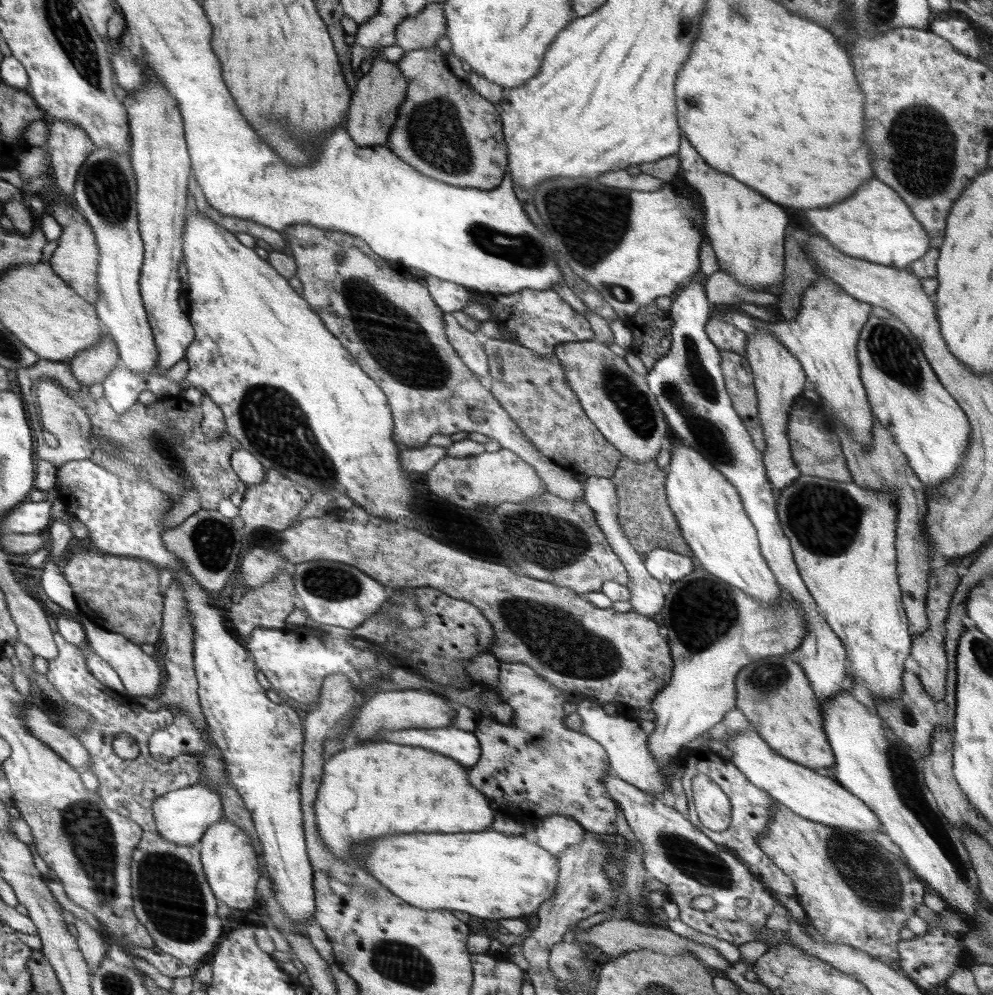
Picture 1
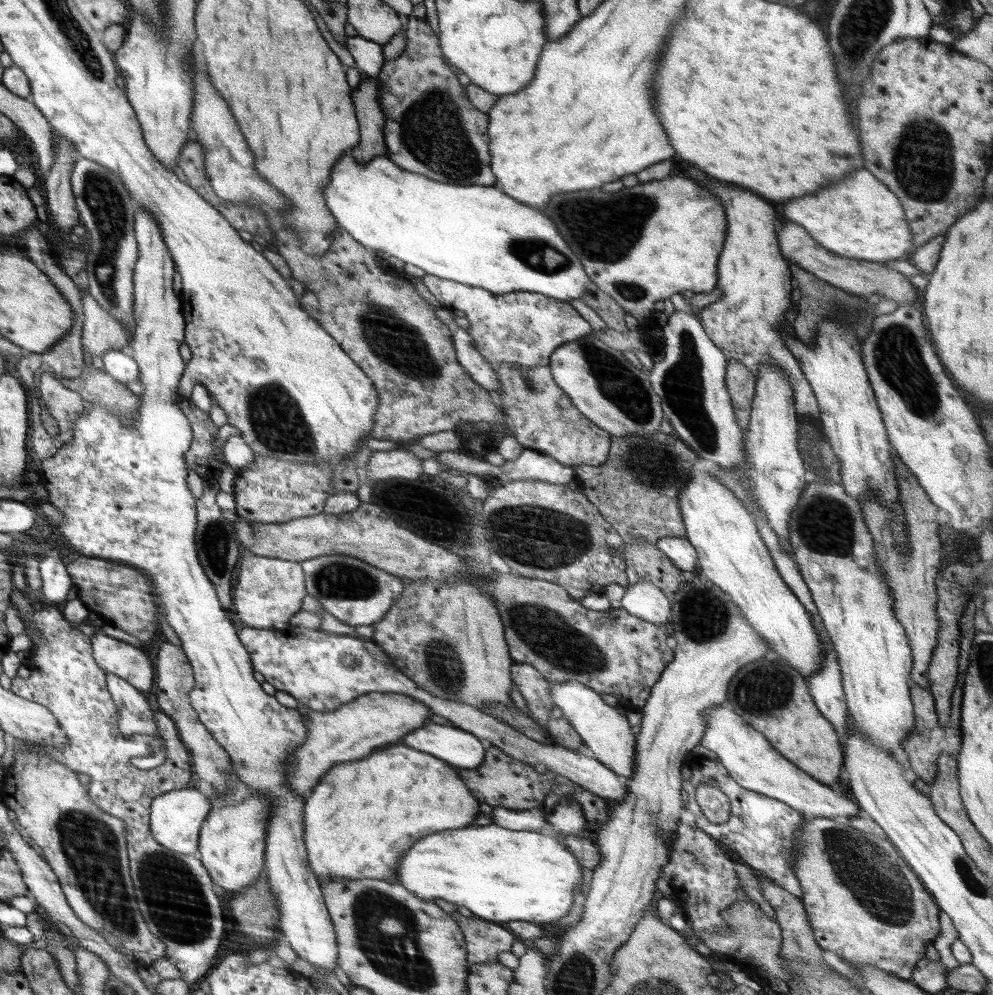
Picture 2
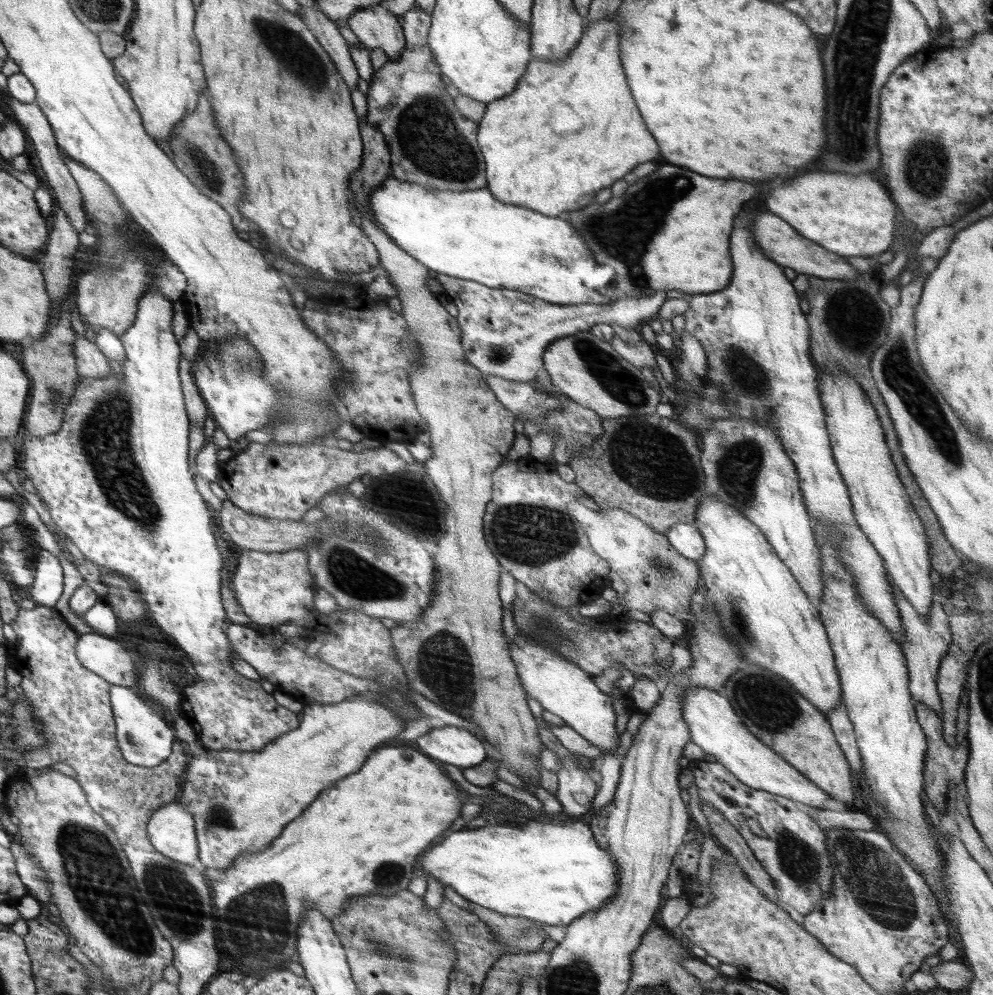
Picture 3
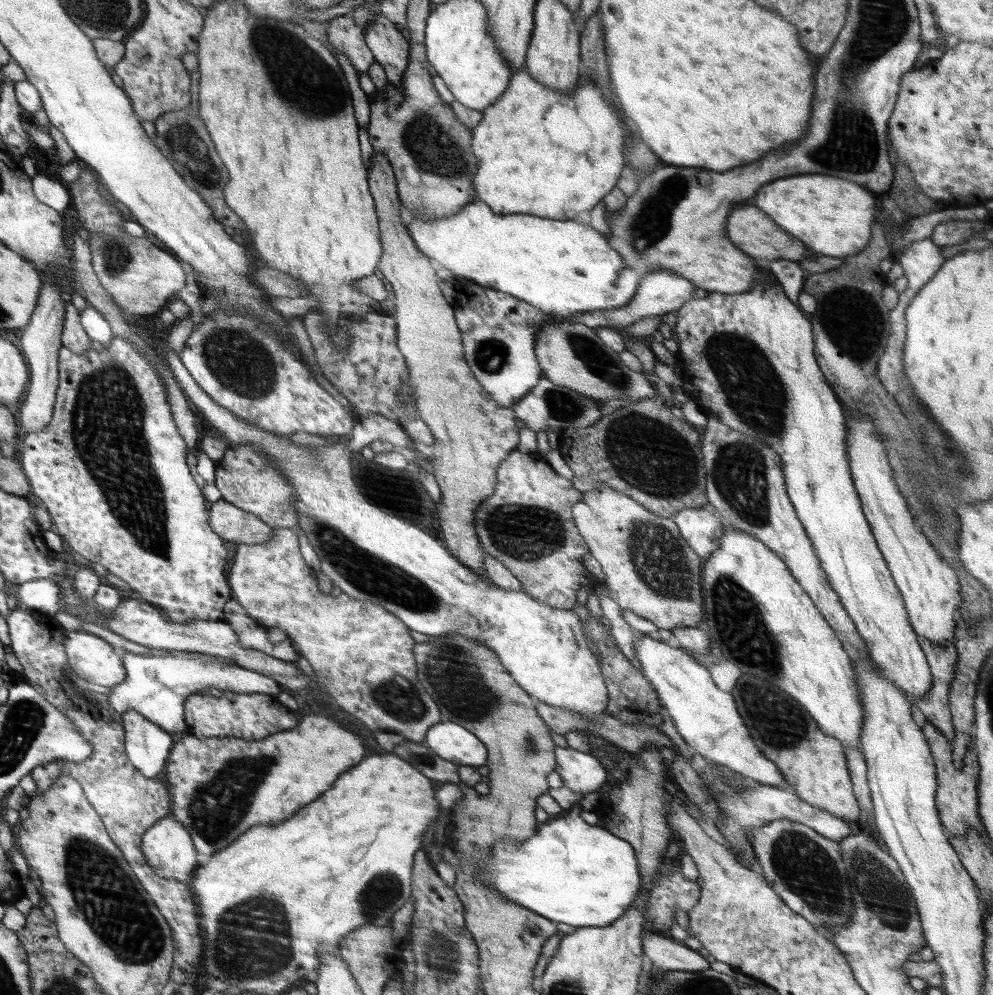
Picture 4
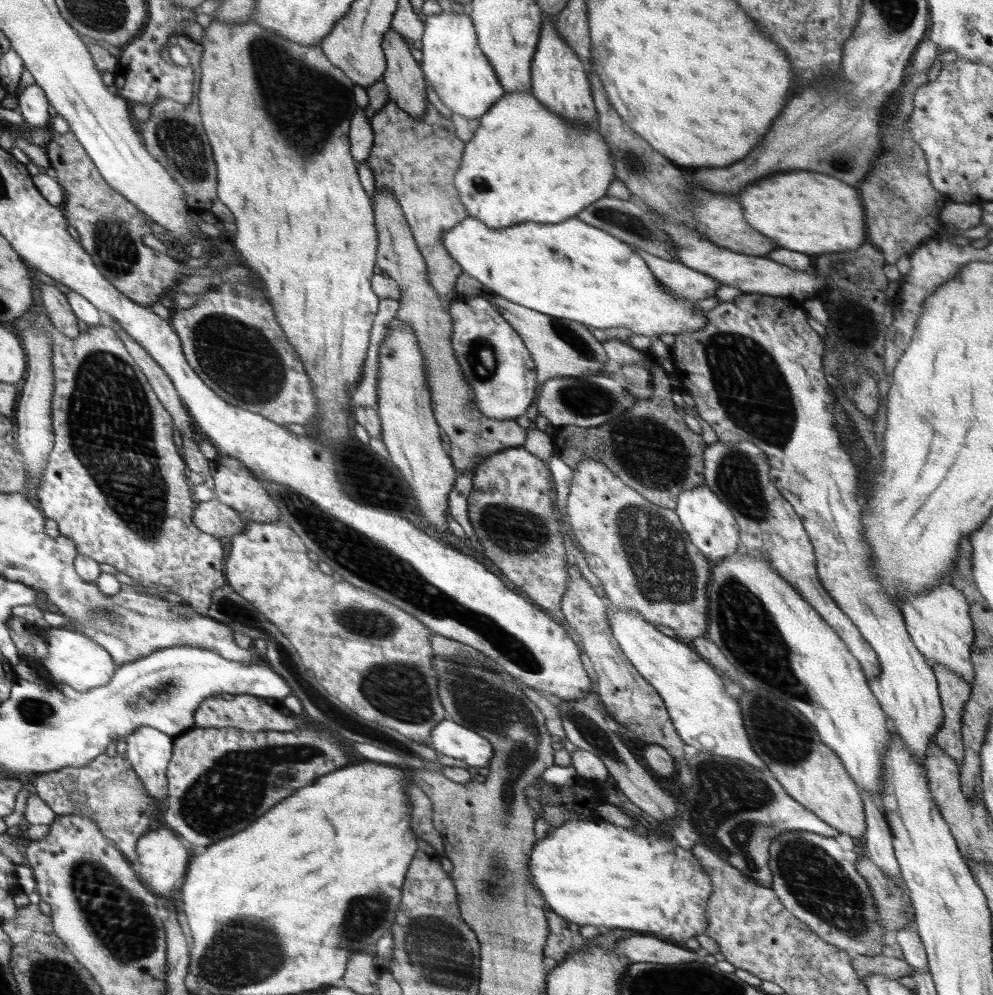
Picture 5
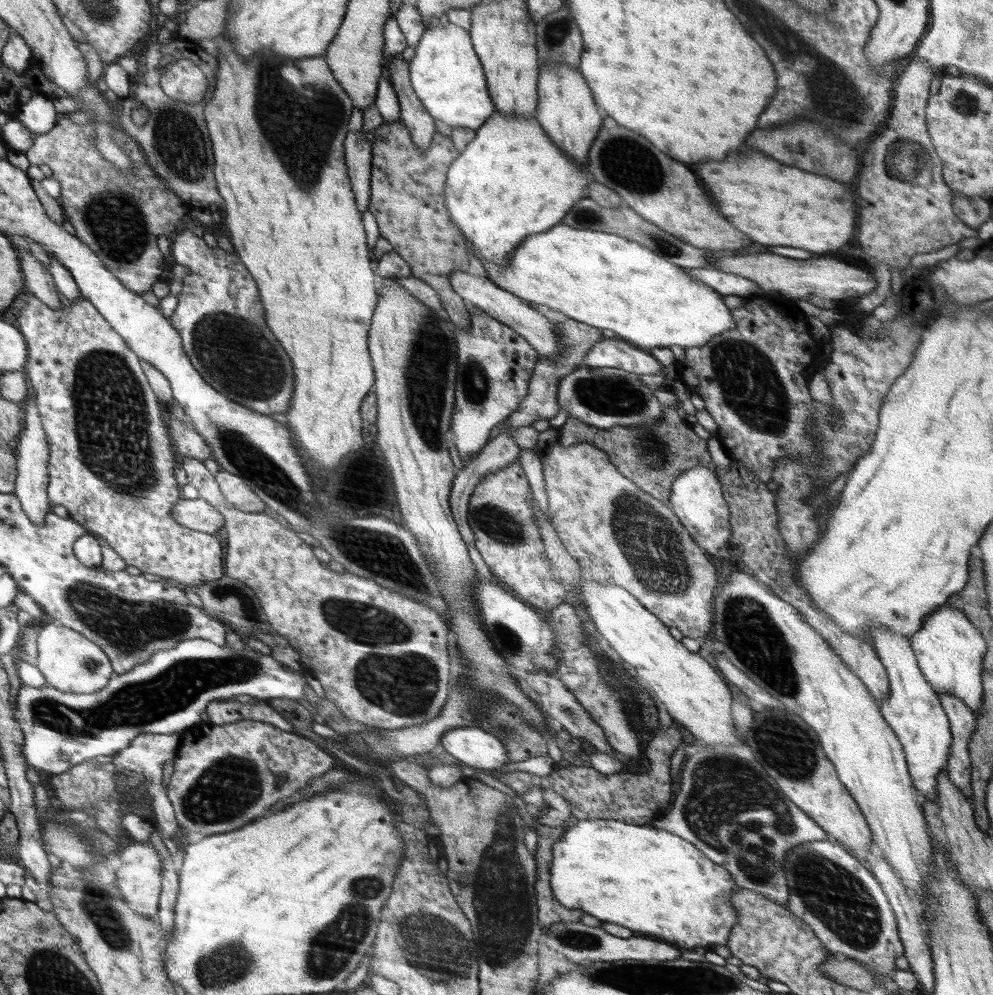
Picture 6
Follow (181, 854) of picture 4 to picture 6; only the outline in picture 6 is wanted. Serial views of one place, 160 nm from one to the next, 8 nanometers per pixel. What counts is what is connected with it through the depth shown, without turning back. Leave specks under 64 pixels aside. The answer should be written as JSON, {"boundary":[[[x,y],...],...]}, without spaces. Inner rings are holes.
{"boundary":[[[131,840],[119,852],[122,866],[117,870],[117,885],[125,901],[141,915],[157,914],[163,888],[163,858],[150,842]]]}

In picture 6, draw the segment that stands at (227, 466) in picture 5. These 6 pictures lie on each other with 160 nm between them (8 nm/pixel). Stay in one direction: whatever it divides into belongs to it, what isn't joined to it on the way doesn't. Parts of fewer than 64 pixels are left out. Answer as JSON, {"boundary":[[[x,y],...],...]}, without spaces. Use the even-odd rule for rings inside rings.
{"boundary":[[[220,468],[215,479],[221,494],[238,510],[252,513],[262,512],[268,508],[266,502],[238,475],[230,474],[230,471]]]}

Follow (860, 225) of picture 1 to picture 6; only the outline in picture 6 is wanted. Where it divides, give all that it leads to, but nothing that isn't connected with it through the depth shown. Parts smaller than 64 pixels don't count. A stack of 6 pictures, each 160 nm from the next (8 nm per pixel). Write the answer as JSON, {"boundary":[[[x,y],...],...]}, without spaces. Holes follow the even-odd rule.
{"boundary":[[[734,152],[734,154],[730,154],[724,162],[704,162],[704,164],[700,164],[698,168],[696,168],[696,172],[698,172],[698,176],[700,176],[700,180],[704,182],[704,186],[710,190],[710,194],[712,194],[712,198],[714,198],[714,202],[716,202],[716,206],[722,210],[722,214],[724,214],[724,218],[728,218],[728,222],[732,224],[732,226],[736,226],[738,230],[742,230],[744,234],[748,234],[750,238],[754,238],[756,242],[760,242],[760,244],[768,244],[768,246],[794,246],[794,248],[804,248],[806,246],[806,250],[808,252],[836,252],[836,248],[840,248],[842,250],[842,246],[844,244],[848,244],[852,237],[854,236],[854,231],[857,230],[857,212],[856,212],[856,204],[857,199],[855,197],[855,191],[846,184],[840,184],[840,182],[836,182],[836,180],[831,178],[822,178],[822,176],[818,176],[818,174],[810,174],[810,172],[804,172],[804,170],[798,170],[798,168],[790,168],[790,166],[784,166],[784,164],[780,164],[780,162],[774,162],[772,158],[766,158],[764,154],[756,154],[756,152],[748,152],[748,154],[740,154],[740,152]]]}

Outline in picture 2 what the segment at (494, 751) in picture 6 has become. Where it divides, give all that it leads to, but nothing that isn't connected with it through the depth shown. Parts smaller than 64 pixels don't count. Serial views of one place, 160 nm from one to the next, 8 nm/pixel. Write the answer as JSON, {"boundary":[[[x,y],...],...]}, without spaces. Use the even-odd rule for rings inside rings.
{"boundary":[[[427,725],[406,734],[400,742],[410,748],[428,752],[464,769],[477,768],[484,760],[486,745],[472,733],[452,725]]]}

